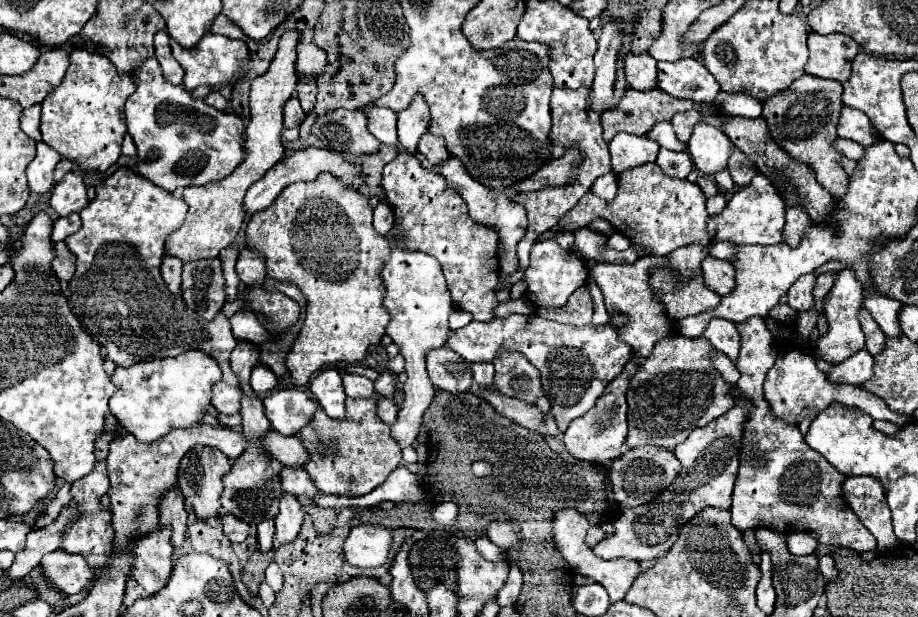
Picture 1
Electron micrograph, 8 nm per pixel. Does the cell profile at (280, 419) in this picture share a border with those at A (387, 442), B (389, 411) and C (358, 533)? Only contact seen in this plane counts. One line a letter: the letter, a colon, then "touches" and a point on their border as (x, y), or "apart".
A: touches (310, 421)
B: apart
C: apart

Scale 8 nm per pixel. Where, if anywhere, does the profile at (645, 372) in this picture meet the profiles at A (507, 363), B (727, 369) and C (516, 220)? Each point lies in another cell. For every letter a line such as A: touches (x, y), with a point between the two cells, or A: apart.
A: apart
B: touches (717, 369)
C: apart

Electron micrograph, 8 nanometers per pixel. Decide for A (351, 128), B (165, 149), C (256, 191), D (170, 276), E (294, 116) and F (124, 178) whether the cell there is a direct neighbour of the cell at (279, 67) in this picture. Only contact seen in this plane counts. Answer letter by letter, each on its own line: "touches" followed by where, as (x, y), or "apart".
A: apart
B: touches (234, 167)
C: touches (257, 180)
D: touches (175, 257)
E: touches (283, 109)
F: touches (179, 226)

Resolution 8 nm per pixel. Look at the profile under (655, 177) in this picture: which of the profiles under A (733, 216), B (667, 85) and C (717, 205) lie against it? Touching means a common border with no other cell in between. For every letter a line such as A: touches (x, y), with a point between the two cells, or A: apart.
A: touches (707, 229)
B: apart
C: touches (706, 208)

